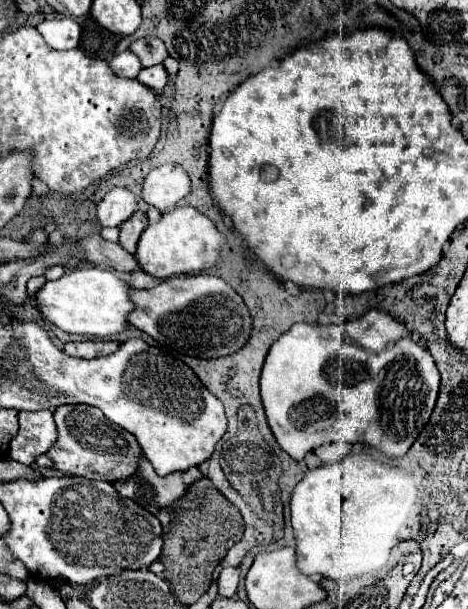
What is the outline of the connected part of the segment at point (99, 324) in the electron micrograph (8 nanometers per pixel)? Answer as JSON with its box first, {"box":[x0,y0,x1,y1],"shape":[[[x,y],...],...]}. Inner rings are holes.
{"box":[35,265,133,337],"shape":[[[91,265],[71,269],[55,281],[47,281],[35,293],[35,305],[47,321],[65,333],[79,333],[89,337],[121,333],[127,327],[125,315],[133,311],[133,303],[129,301],[129,287],[111,269],[99,269]]]}

